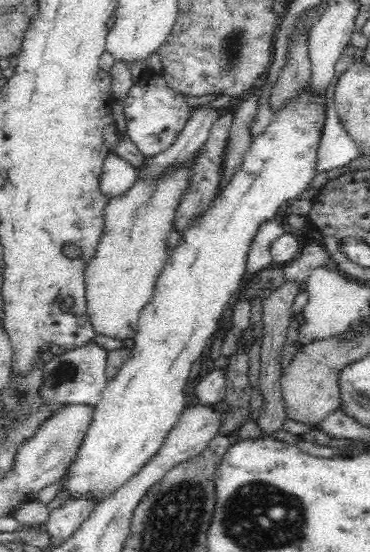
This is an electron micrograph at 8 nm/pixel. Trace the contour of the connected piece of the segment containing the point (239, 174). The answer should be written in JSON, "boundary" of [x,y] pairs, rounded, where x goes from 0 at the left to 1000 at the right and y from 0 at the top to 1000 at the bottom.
{"boundary":[[[803,172],[797,179],[776,183],[776,188],[741,207],[741,219],[727,226],[722,237],[700,248],[686,248],[678,255],[678,266],[670,268],[668,277],[659,281],[657,295],[649,297],[646,306],[635,310],[635,317],[624,321],[624,332],[584,351],[581,361],[562,371],[559,382],[538,393],[538,397],[522,400],[516,411],[505,411],[500,420],[500,433],[489,437],[489,444],[478,447],[478,455],[457,458],[449,484],[441,493],[432,495],[422,507],[419,534],[414,542],[386,556],[370,585],[370,600],[362,603],[359,621],[362,627],[354,630],[354,647],[327,659],[324,670],[303,683],[300,688],[284,696],[284,705],[268,717],[268,726],[254,734],[254,748],[235,775],[235,784],[224,793],[222,804],[216,806],[214,817],[205,826],[189,837],[184,850],[173,857],[170,879],[165,879],[162,893],[181,895],[181,908],[186,906],[251,906],[257,913],[273,913],[286,908],[295,900],[303,900],[316,888],[327,886],[338,875],[346,875],[370,855],[376,855],[411,828],[427,822],[430,812],[441,806],[441,799],[449,797],[457,781],[468,777],[473,766],[489,750],[497,746],[503,737],[503,717],[495,712],[500,705],[500,694],[505,694],[505,683],[516,676],[516,665],[527,654],[543,650],[554,629],[565,625],[576,603],[586,600],[592,592],[592,582],[597,582],[597,563],[603,556],[619,549],[622,542],[630,542],[635,531],[654,516],[654,504],[665,491],[665,469],[670,467],[670,455],[676,453],[684,428],[692,424],[697,408],[719,397],[732,397],[749,384],[749,379],[759,375],[768,366],[792,364],[811,346],[827,342],[846,321],[851,319],[851,297],[854,281],[868,252],[868,230],[873,230],[876,208],[873,197],[851,197],[843,183],[835,183],[835,176],[824,172]]]}

